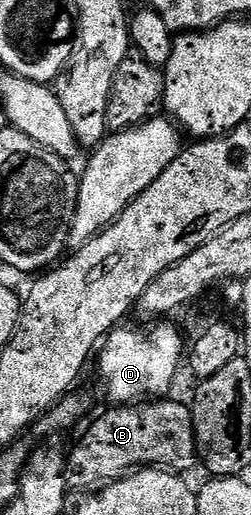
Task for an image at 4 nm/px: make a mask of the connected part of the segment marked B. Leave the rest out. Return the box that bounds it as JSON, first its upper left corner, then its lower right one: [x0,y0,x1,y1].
[67,397,197,493]

